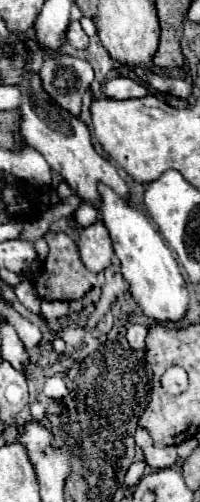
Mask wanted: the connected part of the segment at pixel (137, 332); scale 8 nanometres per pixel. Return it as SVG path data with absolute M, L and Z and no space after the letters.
M132 324L130 328L128 328L128 332L126 332L126 338L128 338L128 344L132 346L132 348L144 348L144 338L146 338L146 326L142 326L142 324Z

